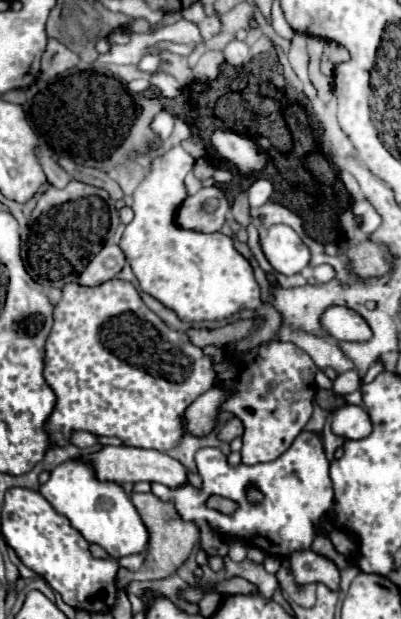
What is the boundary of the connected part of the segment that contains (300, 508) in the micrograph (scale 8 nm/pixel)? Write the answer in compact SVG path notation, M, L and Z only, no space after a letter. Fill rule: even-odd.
M300 432L298 438L294 440L294 444L276 460L272 462L266 462L266 464L254 464L254 466L246 466L246 464L238 464L238 466L230 466L226 456L218 450L218 448L200 448L194 456L196 460L196 468L198 468L198 476L202 480L202 488L194 488L192 484L182 484L178 488L168 488L164 484L152 484L152 494L158 496L160 500L164 502L172 502L180 514L182 520L208 520L210 528L214 532L218 532L220 536L228 538L228 540L242 540L242 542L248 542L250 546L256 546L260 548L264 554L268 556L276 556L280 560L288 560L288 556L292 552L298 552L298 550L308 550L312 546L312 540L316 538L318 534L318 520L320 516L332 506L332 500L334 500L334 490L332 490L332 480L330 480L330 474L328 474L328 458L324 454L324 446L322 446L322 440L312 434L312 432ZM246 486L254 486L258 492L262 492L262 500L258 504L252 504L248 498L246 498ZM210 494L218 494L222 498L228 498L228 500L234 500L238 502L238 510L232 514L232 516L226 516L218 510L212 510L212 508L206 508L204 502Z

